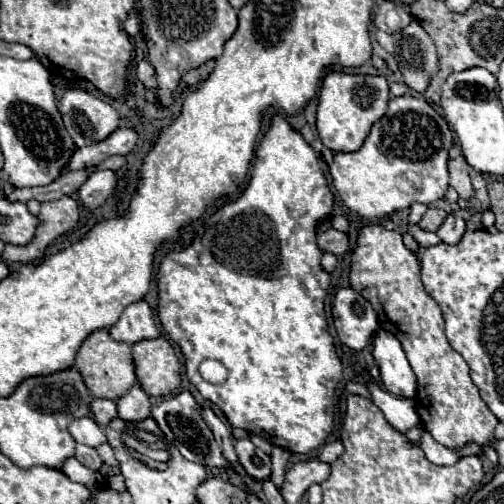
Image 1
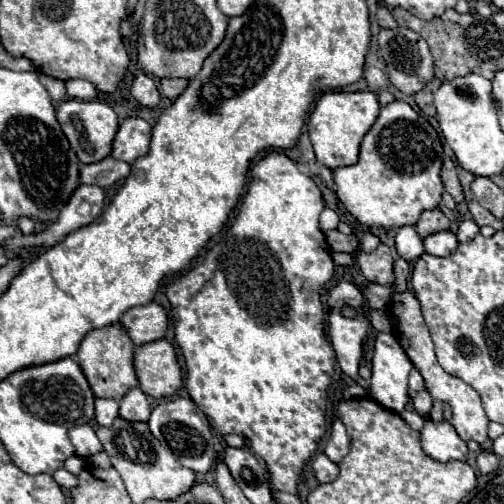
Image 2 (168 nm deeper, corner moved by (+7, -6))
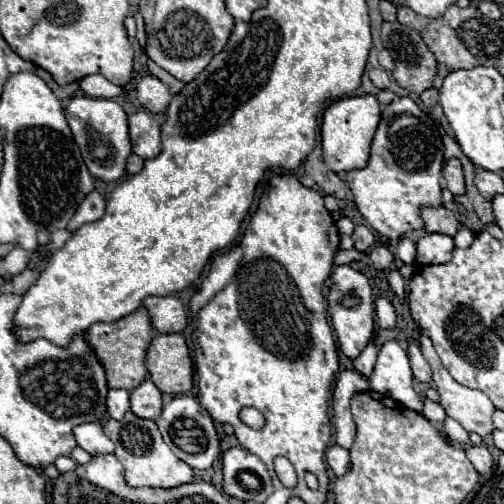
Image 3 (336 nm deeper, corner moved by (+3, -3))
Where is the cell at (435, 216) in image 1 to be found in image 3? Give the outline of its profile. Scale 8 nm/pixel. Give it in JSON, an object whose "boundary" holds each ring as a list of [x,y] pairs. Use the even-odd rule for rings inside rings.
{"boundary":[[[444,205],[440,207],[424,207],[422,209],[422,219],[426,223],[426,231],[428,233],[444,233],[454,237],[458,233],[458,219],[454,217],[454,213],[450,209],[446,209]]]}

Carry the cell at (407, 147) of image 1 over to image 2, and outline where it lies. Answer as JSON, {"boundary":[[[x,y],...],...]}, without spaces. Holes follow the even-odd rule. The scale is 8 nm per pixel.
{"boundary":[[[394,100],[380,110],[376,124],[364,136],[358,162],[334,170],[336,196],[366,226],[398,228],[416,224],[424,210],[434,210],[440,204],[444,192],[440,168],[442,142],[436,130],[406,102]]]}

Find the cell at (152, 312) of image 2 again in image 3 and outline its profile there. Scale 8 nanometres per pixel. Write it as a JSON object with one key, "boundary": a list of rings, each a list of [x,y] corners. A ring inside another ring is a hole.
{"boundary":[[[146,297],[144,307],[152,317],[152,325],[160,333],[178,333],[186,327],[186,311],[178,297]]]}

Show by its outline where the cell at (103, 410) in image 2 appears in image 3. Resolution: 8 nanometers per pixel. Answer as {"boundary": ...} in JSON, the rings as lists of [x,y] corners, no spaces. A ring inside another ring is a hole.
{"boundary":[[[110,389],[106,405],[108,405],[108,413],[112,419],[122,419],[124,413],[130,409],[130,391]]]}

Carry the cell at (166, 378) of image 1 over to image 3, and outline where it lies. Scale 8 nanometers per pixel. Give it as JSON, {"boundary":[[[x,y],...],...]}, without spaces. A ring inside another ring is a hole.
{"boundary":[[[182,333],[156,335],[146,353],[146,367],[162,393],[188,393],[192,389],[192,359]]]}

